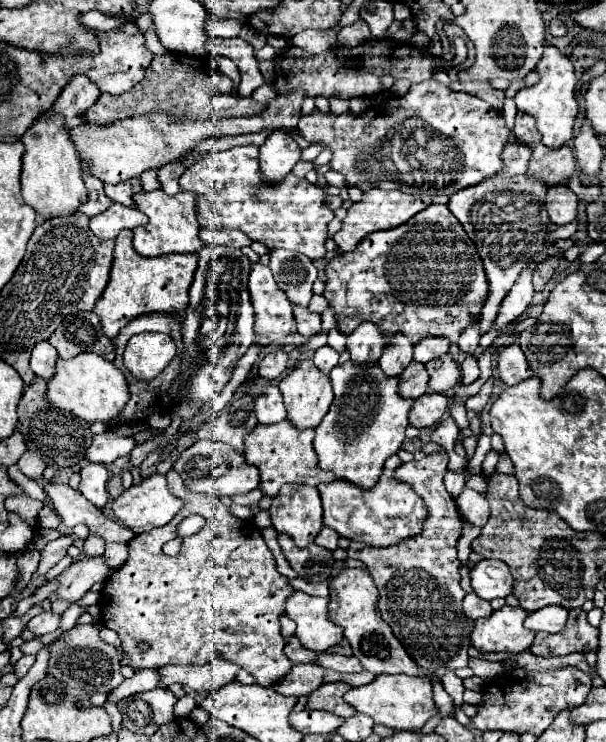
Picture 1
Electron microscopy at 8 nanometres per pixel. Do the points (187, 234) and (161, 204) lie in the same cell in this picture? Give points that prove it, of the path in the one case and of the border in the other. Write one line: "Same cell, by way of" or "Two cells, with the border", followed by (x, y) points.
Same cell, by way of (175, 217)

